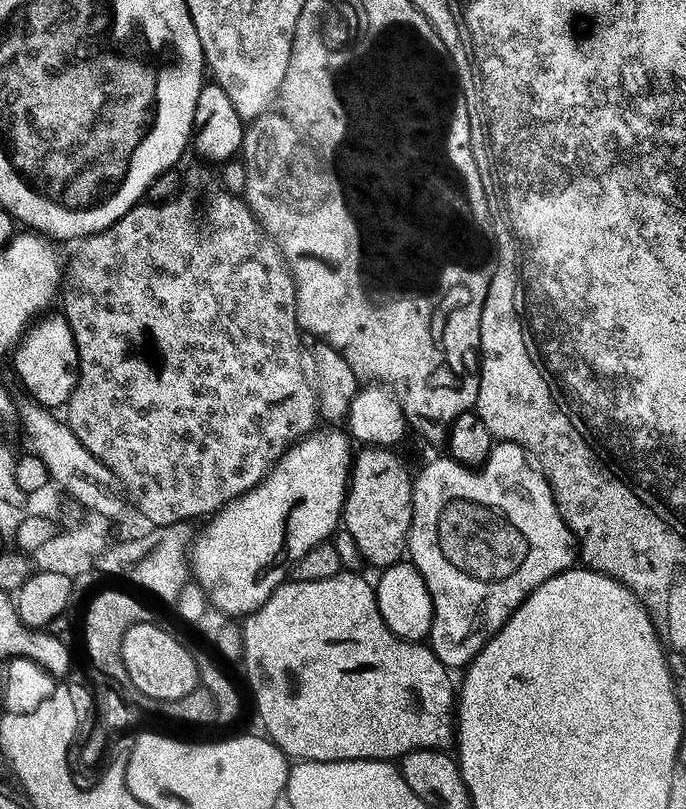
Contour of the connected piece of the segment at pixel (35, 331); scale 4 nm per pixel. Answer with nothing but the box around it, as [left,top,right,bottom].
[14,314,80,409]

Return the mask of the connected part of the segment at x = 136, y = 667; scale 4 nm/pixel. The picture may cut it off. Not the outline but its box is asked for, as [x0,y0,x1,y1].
[122,622,200,700]

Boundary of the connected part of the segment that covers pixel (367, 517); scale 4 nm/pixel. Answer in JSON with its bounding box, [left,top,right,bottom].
[342,446,413,570]

